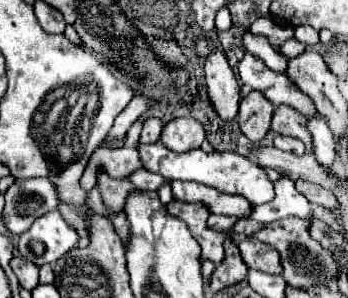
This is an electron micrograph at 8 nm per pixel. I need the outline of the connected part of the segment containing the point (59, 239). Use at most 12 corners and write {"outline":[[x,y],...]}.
{"outline":[[58,209],[20,235],[18,251],[40,267],[78,245]]}

